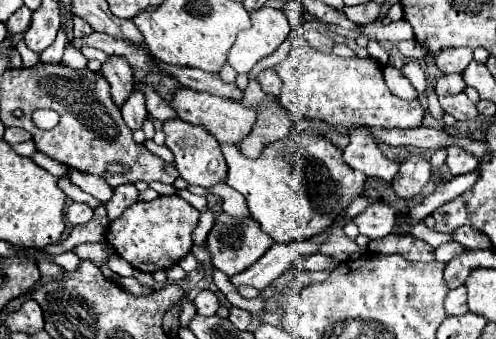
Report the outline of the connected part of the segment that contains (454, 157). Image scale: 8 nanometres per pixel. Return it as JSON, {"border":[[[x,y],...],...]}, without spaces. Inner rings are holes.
{"border":[[[456,145],[448,149],[448,159],[446,159],[446,163],[448,163],[452,175],[470,173],[470,171],[474,171],[474,169],[480,165],[476,157],[472,157],[470,153],[460,149],[460,147],[456,147]]]}

